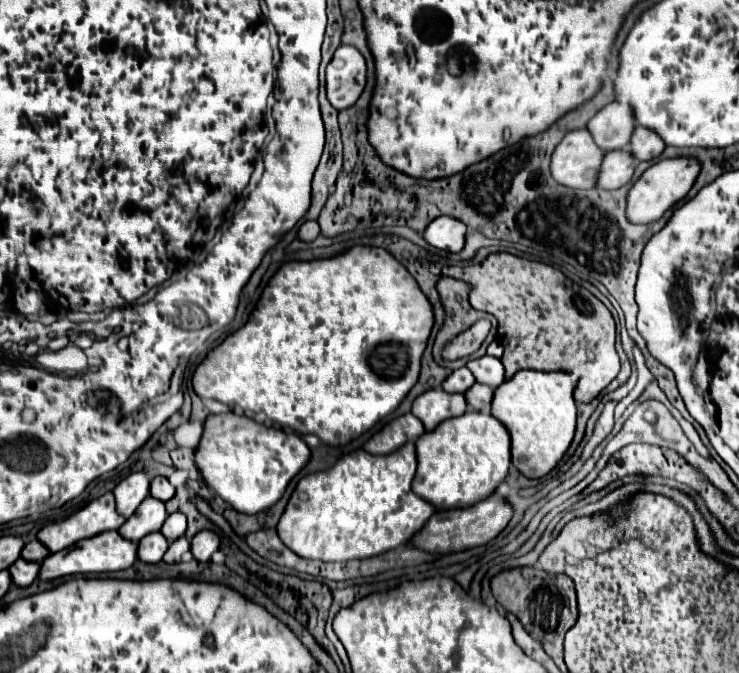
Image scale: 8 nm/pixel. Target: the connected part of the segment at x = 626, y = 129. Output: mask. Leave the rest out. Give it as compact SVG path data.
M609 102L603 106L587 124L587 130L591 132L595 144L605 152L627 150L633 128L635 122L631 120L631 108L619 102Z

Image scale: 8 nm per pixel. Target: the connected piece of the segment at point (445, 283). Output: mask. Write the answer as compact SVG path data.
M443 276L437 282L437 292L439 292L441 304L445 308L445 324L437 332L437 338L435 338L435 344L433 344L433 354L435 354L435 360L441 366L459 368L459 366L463 366L467 362L467 358L465 360L457 360L457 364L455 362L443 362L441 360L441 348L445 346L447 340L457 336L461 330L469 328L477 320L475 318L475 310L471 308L469 300L467 300L469 290L471 290L469 284L459 282L455 278L445 278Z

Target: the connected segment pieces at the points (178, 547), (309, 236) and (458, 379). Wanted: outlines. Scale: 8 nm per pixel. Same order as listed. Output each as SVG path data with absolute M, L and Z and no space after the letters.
M181 536L179 540L175 540L171 546L169 546L169 550L165 552L165 556L163 556L163 560L167 562L167 564L173 564L173 562L179 562L179 558L181 558L181 554L183 552L187 552L189 550L189 540L185 538L185 536Z
M315 220L301 224L301 228L299 228L299 240L313 242L317 236L319 236L319 224Z
M467 366L455 370L445 382L443 382L443 390L447 392L467 392L471 386L475 384L475 376L471 374L471 370Z

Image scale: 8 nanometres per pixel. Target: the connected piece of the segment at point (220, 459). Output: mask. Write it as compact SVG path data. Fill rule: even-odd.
M233 412L211 414L195 450L195 462L205 484L241 514L259 514L277 504L289 482L305 468L309 456L311 450L299 434L267 428Z

